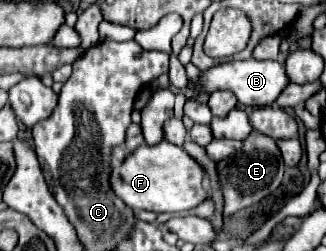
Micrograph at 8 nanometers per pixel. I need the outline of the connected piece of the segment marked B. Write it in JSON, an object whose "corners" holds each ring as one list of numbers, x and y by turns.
{"corners":[[248,59,248,61,232,61,232,63,220,63,208,71,202,73,202,77,196,81,196,89,186,89,186,99,200,95,202,91,216,91,216,89,230,89,238,97,238,101,244,107,266,107,266,105,252,105,252,103,268,103,272,105,278,95,290,85,290,79,284,71,284,63,278,61,258,61,258,59]]}

